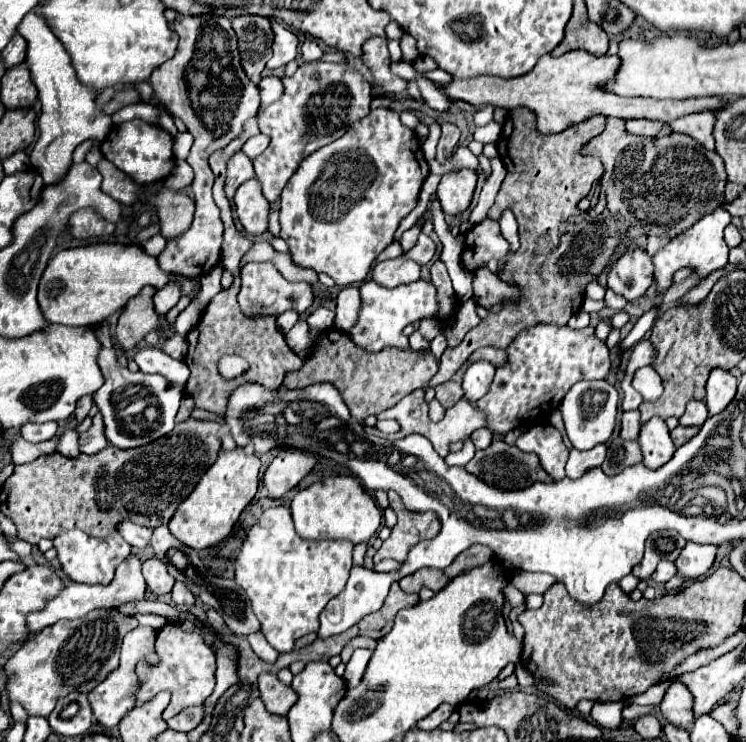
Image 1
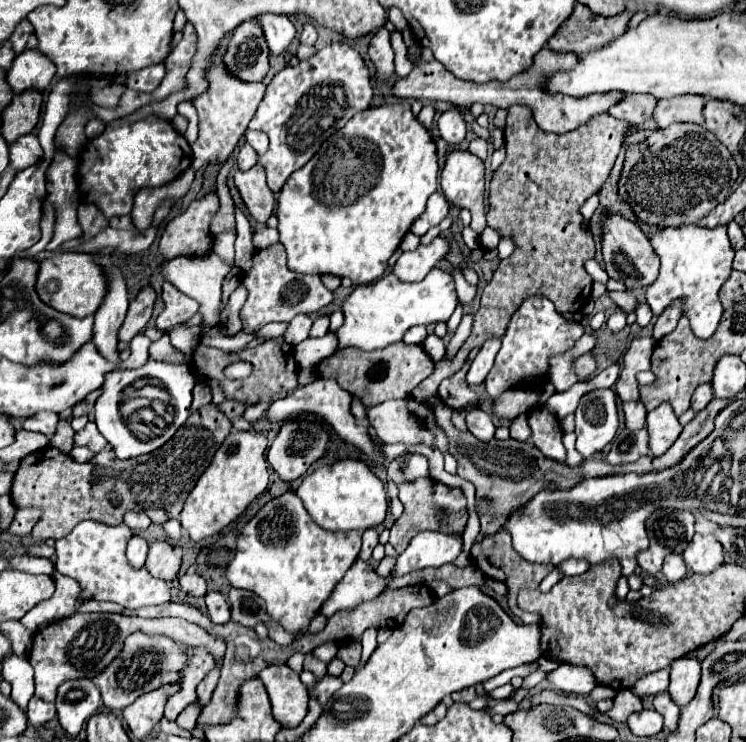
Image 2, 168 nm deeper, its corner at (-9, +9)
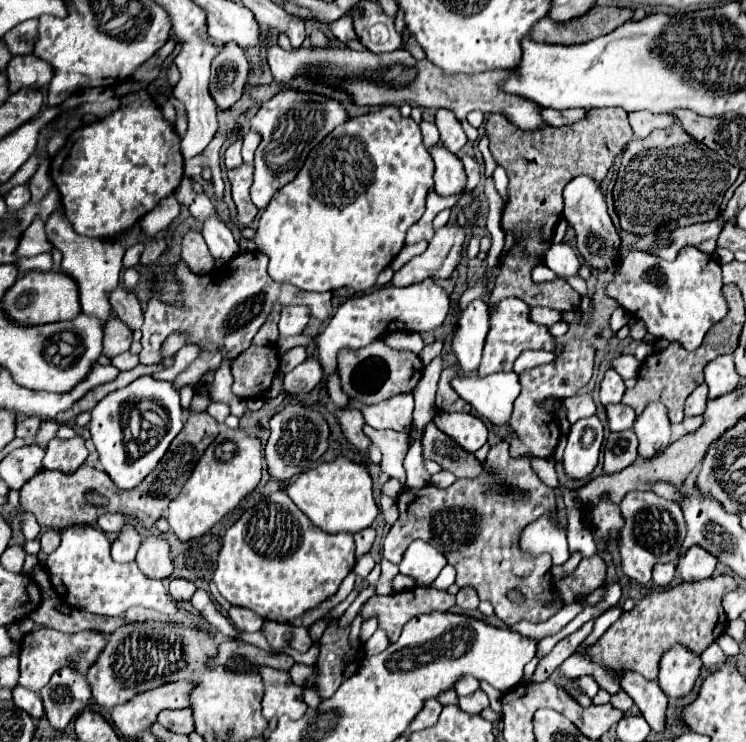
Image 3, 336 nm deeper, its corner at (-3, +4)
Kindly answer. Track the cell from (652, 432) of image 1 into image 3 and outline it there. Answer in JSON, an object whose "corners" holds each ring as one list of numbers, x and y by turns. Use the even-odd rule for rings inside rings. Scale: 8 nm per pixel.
{"corners":[[649,403,633,425,639,439,639,457,651,459,671,443,667,409,661,403]]}

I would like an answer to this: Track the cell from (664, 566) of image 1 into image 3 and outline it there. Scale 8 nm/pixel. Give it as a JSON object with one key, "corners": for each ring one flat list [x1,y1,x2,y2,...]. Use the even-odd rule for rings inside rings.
{"corners":[[663,563,663,565,655,565,653,569,653,583,659,587,669,585,675,579,675,563]]}

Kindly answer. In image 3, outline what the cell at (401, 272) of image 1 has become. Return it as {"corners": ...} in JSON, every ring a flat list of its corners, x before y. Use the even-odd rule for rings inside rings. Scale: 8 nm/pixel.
{"corners":[[459,225,441,227,439,231,435,231,435,237,429,241,427,251,413,257,399,271,395,271,391,283,399,287,407,287,427,277,433,279,449,277,459,263,463,237,465,233]]}

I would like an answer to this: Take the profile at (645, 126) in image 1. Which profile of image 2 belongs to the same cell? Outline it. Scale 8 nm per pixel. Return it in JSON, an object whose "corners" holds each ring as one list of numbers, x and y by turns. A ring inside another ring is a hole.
{"corners":[[623,94,621,100,611,106,607,110,609,116,613,118,621,118,621,120,629,120,633,124,643,124,647,120,651,120,653,114,653,104,657,104,657,100,653,100,653,96,641,96,641,94]]}

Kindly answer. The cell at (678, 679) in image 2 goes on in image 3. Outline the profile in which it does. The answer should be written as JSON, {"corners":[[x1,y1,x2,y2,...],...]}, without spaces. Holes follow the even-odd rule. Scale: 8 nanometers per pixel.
{"corners":[[683,645,671,647,659,663,659,685,669,699,681,699,689,695,701,673,699,655,691,653]]}

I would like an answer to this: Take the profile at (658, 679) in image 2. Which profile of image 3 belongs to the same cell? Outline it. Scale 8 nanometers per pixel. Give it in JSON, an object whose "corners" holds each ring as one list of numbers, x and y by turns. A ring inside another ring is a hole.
{"corners":[[621,689,619,693,615,693,615,695,611,697,611,705,617,707,617,709,621,709,621,711,629,711,629,707,633,707,633,701,631,701,631,697,629,697,627,693,623,693,623,689]]}

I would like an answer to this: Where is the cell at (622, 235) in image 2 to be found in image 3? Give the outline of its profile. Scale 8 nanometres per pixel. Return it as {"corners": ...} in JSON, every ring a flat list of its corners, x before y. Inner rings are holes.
{"corners":[[585,175,575,177,571,183,567,183,567,187,563,191,563,199,565,199,563,215,577,231,577,247,579,247,579,253,583,255,583,259,587,261,587,265,593,269,599,269,599,271,615,273,615,265,619,265,621,237,619,237,617,229,613,227,613,221,607,213,607,203,599,191,599,185,591,177,585,177]]}

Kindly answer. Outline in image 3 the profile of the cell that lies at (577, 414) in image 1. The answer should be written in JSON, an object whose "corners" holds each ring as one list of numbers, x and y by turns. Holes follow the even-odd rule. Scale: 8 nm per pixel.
{"corners":[[597,415,585,417,583,421,571,425,569,441,563,455,563,467,569,477,583,479,595,469,603,445,603,433,603,423],[587,431,591,431,591,439,585,439]]}

